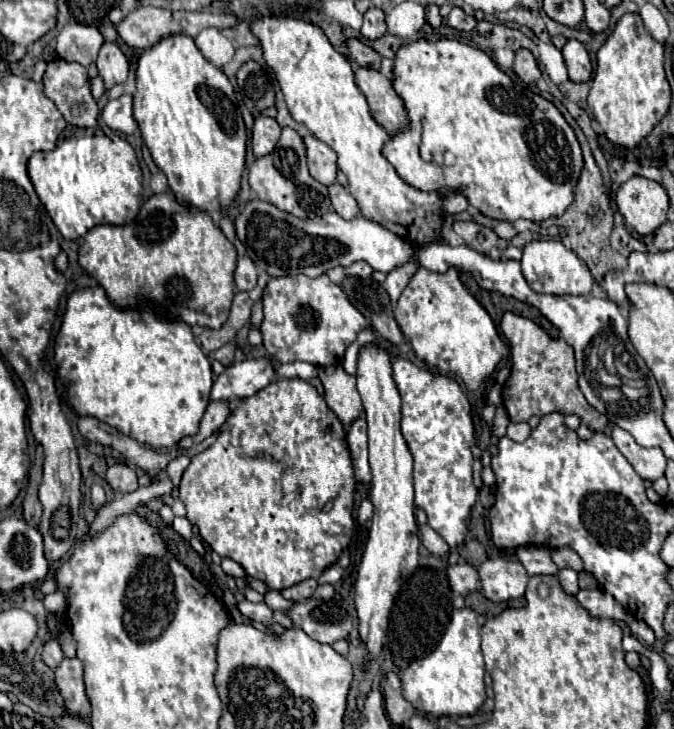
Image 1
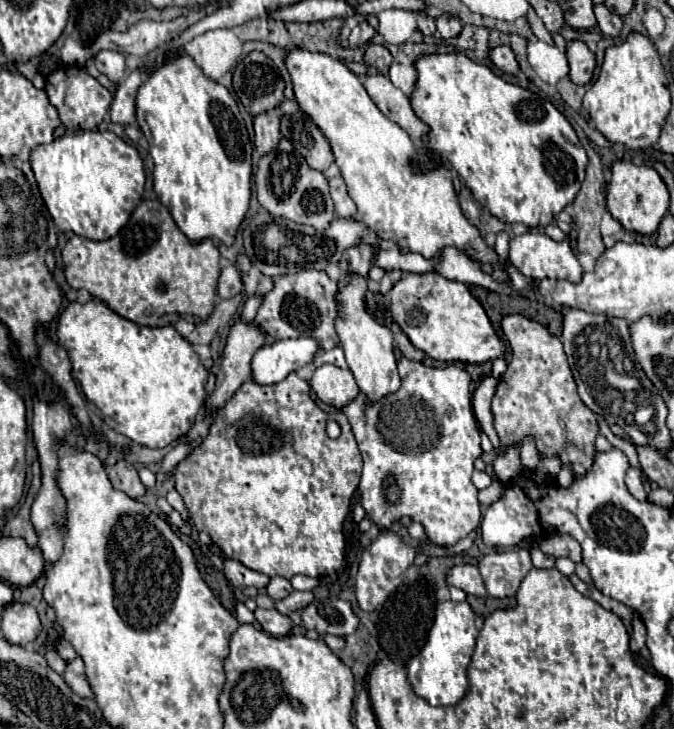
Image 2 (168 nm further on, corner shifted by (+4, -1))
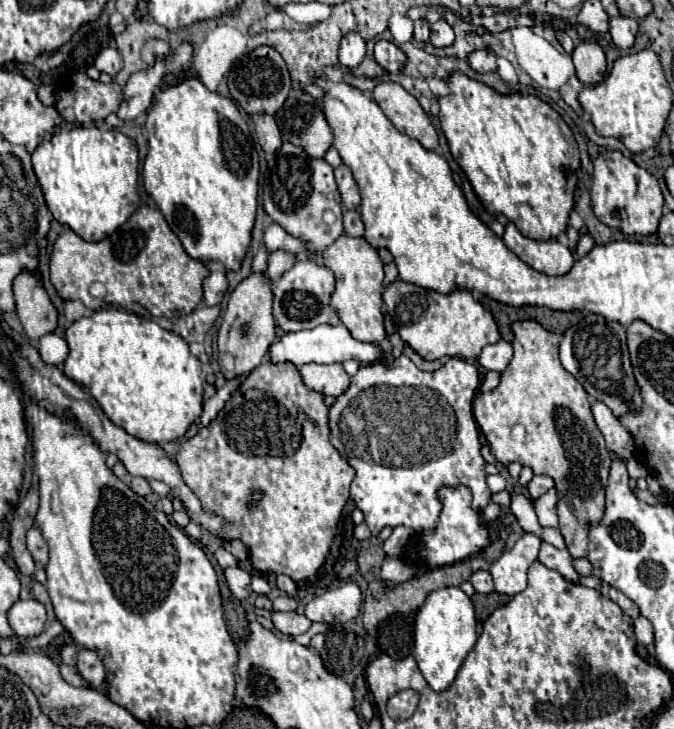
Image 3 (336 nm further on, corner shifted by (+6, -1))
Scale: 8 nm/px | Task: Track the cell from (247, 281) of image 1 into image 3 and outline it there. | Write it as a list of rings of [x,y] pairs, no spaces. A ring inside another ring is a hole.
[[[217,271],[217,273],[211,273],[205,281],[203,281],[203,299],[205,299],[205,305],[213,307],[213,305],[219,305],[225,291],[227,291],[229,283],[227,283],[227,277],[223,271]]]

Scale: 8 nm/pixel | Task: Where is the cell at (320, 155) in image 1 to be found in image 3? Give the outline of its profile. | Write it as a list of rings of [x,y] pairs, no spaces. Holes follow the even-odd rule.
[[[293,91],[285,105],[277,111],[275,121],[283,139],[305,149],[313,159],[323,159],[333,143],[333,133],[325,121],[317,99],[303,91]]]

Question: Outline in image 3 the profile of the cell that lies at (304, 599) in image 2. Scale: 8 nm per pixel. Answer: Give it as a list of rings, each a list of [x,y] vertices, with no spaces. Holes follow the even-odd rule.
[[[279,595],[273,599],[273,611],[295,611],[297,609],[297,601],[293,597],[287,595]]]

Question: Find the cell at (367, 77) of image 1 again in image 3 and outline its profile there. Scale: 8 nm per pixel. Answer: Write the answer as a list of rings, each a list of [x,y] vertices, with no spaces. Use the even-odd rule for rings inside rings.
[[[379,83],[373,89],[373,99],[401,133],[417,139],[425,149],[437,147],[437,133],[433,123],[429,121],[417,99],[399,83]]]

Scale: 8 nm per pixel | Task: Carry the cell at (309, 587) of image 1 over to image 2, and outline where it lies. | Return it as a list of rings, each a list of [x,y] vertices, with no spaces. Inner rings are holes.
[[[273,577],[271,583],[267,585],[267,593],[273,601],[279,601],[279,599],[287,597],[291,591],[293,591],[293,587],[291,587],[289,579],[285,579],[285,577]]]

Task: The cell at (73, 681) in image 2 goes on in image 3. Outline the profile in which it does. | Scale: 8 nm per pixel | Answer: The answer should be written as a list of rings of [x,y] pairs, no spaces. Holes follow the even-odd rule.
[[[79,649],[77,671],[83,677],[83,681],[89,687],[93,687],[93,689],[99,689],[103,685],[103,681],[105,681],[105,669],[103,669],[103,663],[99,661],[99,657],[97,657],[95,651]]]

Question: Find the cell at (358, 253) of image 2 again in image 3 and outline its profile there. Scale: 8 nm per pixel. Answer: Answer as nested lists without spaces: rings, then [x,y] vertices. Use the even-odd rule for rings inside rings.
[[[345,211],[343,213],[343,225],[345,225],[345,233],[351,237],[363,237],[363,233],[365,233],[363,221],[361,221],[357,211]]]

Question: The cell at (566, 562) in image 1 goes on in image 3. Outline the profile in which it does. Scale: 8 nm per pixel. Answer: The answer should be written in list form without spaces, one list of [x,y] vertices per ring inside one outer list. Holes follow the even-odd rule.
[[[515,321],[513,329],[513,359],[509,367],[501,373],[501,383],[487,393],[479,393],[473,403],[475,421],[485,435],[485,441],[491,449],[491,455],[509,465],[513,461],[529,465],[537,475],[549,475],[555,481],[557,491],[561,493],[557,513],[559,513],[559,531],[565,539],[565,545],[571,557],[587,557],[587,523],[597,523],[605,509],[605,485],[609,475],[611,457],[607,453],[603,435],[595,427],[591,415],[591,403],[585,389],[575,381],[571,373],[559,363],[559,343],[561,335],[543,329],[537,321]]]

